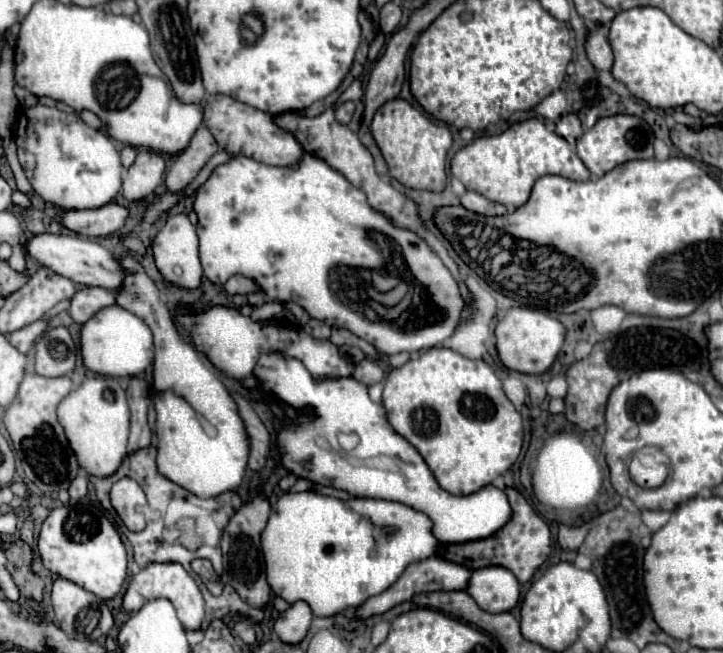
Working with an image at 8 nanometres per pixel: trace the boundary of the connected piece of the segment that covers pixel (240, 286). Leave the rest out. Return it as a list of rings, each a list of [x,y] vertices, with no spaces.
[[[235,275],[235,277],[231,277],[227,283],[225,283],[225,291],[229,293],[229,295],[249,295],[249,293],[253,293],[253,291],[257,291],[257,285],[251,281],[251,279],[247,279],[247,277],[239,277],[239,275]]]

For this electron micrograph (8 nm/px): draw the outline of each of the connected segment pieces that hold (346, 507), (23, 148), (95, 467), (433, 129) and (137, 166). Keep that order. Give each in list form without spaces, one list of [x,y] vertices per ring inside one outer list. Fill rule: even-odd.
[[[313,491],[285,493],[275,503],[275,507],[273,507],[273,511],[269,515],[267,527],[261,533],[261,549],[263,549],[265,567],[267,567],[267,581],[269,581],[271,589],[273,589],[273,593],[279,595],[279,597],[283,597],[287,603],[295,603],[295,601],[303,599],[303,601],[307,601],[311,605],[313,615],[317,615],[317,617],[333,617],[333,615],[337,615],[337,613],[341,613],[345,609],[363,605],[369,597],[379,595],[381,591],[385,591],[387,587],[391,587],[401,577],[401,573],[407,569],[409,563],[415,563],[415,561],[421,561],[421,559],[427,559],[427,557],[435,555],[437,549],[439,549],[439,541],[431,533],[431,527],[433,527],[433,523],[431,523],[431,519],[425,513],[415,511],[409,505],[403,505],[403,503],[393,503],[393,501],[383,501],[383,499],[363,499],[363,497],[355,497],[355,499],[343,501],[343,499],[335,499],[335,497],[313,493]]]
[[[35,105],[21,113],[15,143],[19,163],[35,193],[61,209],[99,209],[113,201],[121,189],[123,165],[111,139],[91,129],[75,113],[63,113],[55,107]]]
[[[91,377],[73,389],[57,409],[59,423],[65,429],[69,445],[81,465],[89,475],[109,477],[119,469],[127,455],[127,435],[129,435],[129,411],[127,397],[121,385],[113,377]]]
[[[393,99],[385,103],[379,113],[375,113],[371,123],[371,135],[379,145],[389,175],[403,183],[409,189],[427,189],[427,191],[443,191],[445,189],[445,159],[447,151],[453,143],[451,133],[443,125],[431,123],[421,111],[411,107],[403,99]]]
[[[139,149],[133,165],[127,169],[123,179],[123,195],[129,201],[139,201],[151,195],[163,181],[165,161],[161,153]]]

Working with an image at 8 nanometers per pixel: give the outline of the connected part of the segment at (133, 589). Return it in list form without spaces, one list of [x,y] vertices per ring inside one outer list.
[[[151,563],[149,567],[141,569],[131,585],[127,587],[127,593],[123,597],[123,607],[125,611],[133,613],[133,611],[139,611],[147,601],[151,599],[169,599],[173,603],[173,607],[177,609],[177,617],[183,625],[185,631],[199,631],[201,623],[203,623],[203,617],[205,617],[205,601],[203,601],[203,595],[197,587],[197,583],[191,579],[191,575],[179,565],[179,563]]]

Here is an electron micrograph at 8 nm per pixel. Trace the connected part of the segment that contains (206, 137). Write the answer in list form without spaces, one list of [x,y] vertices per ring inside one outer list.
[[[201,125],[195,137],[191,139],[191,145],[177,157],[177,161],[169,169],[165,179],[167,191],[181,191],[183,187],[187,187],[209,161],[209,157],[213,157],[217,151],[219,147],[215,137],[209,133],[205,125]]]

